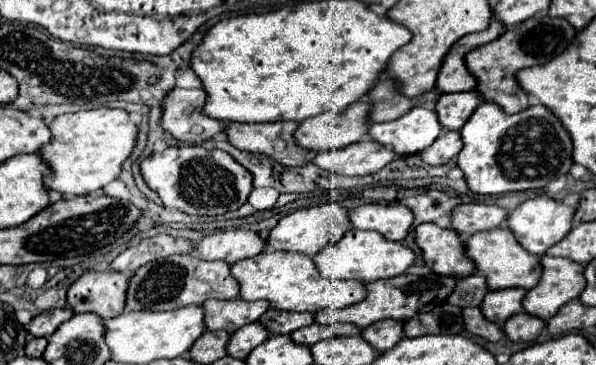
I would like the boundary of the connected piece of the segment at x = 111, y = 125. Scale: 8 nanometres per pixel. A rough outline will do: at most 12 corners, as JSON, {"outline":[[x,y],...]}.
{"outline":[[123,109],[59,115],[39,157],[65,199],[115,181],[137,137]]}

